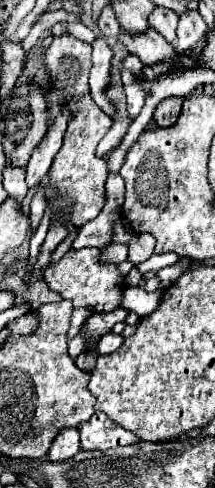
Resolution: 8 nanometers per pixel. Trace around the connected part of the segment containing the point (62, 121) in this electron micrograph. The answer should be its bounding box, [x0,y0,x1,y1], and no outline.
[25,107,71,187]

